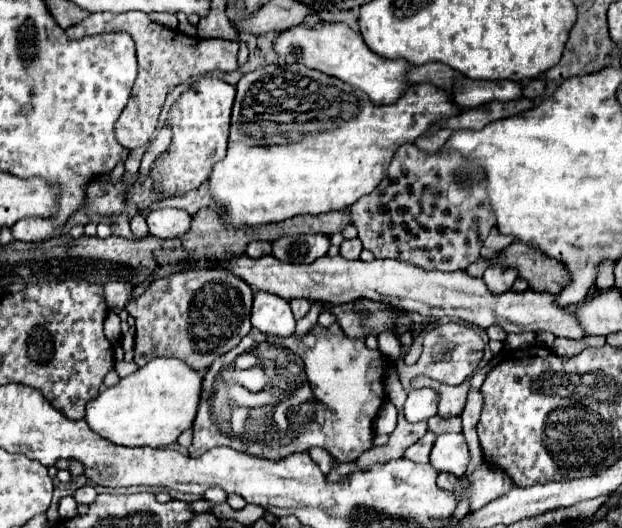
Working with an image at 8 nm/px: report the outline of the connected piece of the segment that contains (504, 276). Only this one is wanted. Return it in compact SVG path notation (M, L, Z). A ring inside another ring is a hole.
M491 266L485 270L483 280L493 294L503 294L505 290L511 290L513 282L517 280L517 272L515 270L503 270L499 266Z

